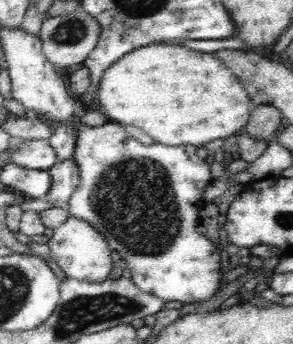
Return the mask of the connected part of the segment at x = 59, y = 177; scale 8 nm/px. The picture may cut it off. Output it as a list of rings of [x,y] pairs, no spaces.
[[[67,158],[63,162],[57,162],[51,169],[51,186],[50,192],[43,198],[51,206],[67,207],[68,200],[79,186],[79,167],[72,158]]]

